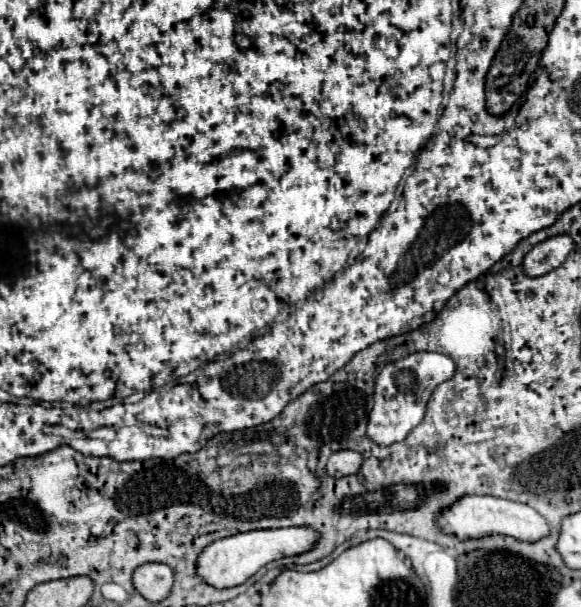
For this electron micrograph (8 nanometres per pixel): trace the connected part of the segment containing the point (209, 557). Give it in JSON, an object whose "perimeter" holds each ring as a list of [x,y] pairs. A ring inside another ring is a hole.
{"perimeter":[[[308,527],[260,529],[260,531],[230,535],[226,539],[214,541],[202,549],[202,553],[198,555],[198,561],[196,561],[196,575],[216,589],[236,587],[236,585],[242,585],[248,577],[252,577],[266,563],[308,551],[316,543],[316,539],[318,539],[318,533]]]}

